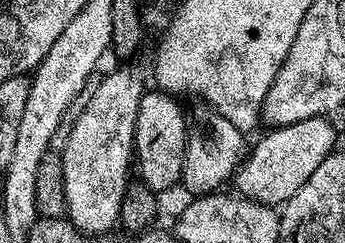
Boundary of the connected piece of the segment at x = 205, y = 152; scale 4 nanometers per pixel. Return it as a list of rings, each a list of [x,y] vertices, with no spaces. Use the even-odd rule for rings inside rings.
[[[196,102],[188,120],[188,137],[184,143],[182,174],[180,184],[189,193],[189,197],[211,196],[221,189],[224,183],[231,181],[250,151],[249,137],[234,126],[222,114],[218,114],[209,104]]]

